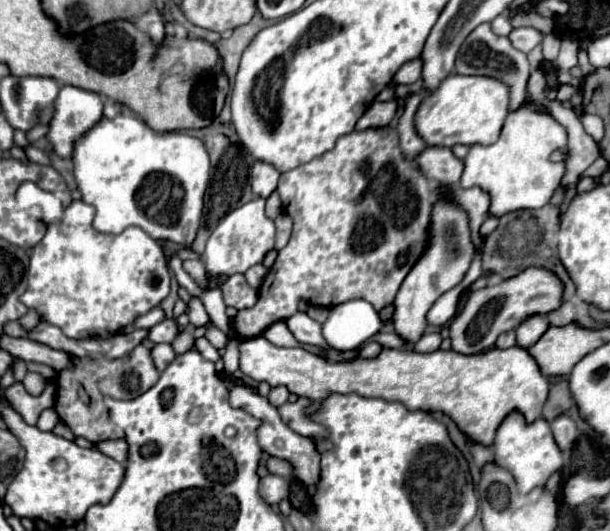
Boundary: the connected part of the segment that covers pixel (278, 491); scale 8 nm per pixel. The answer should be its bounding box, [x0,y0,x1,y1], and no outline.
[259,475,289,503]

